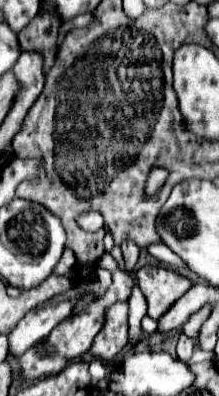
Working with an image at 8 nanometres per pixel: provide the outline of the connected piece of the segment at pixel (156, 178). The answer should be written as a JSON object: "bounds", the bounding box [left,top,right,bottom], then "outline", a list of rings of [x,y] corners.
{"bounds":[145,167,169,197],"outline":[[[153,167],[151,173],[149,173],[149,179],[147,179],[147,185],[145,185],[145,195],[147,195],[147,197],[155,195],[155,193],[165,185],[167,177],[169,177],[169,171],[167,171],[167,169],[163,169],[163,167]]]}

